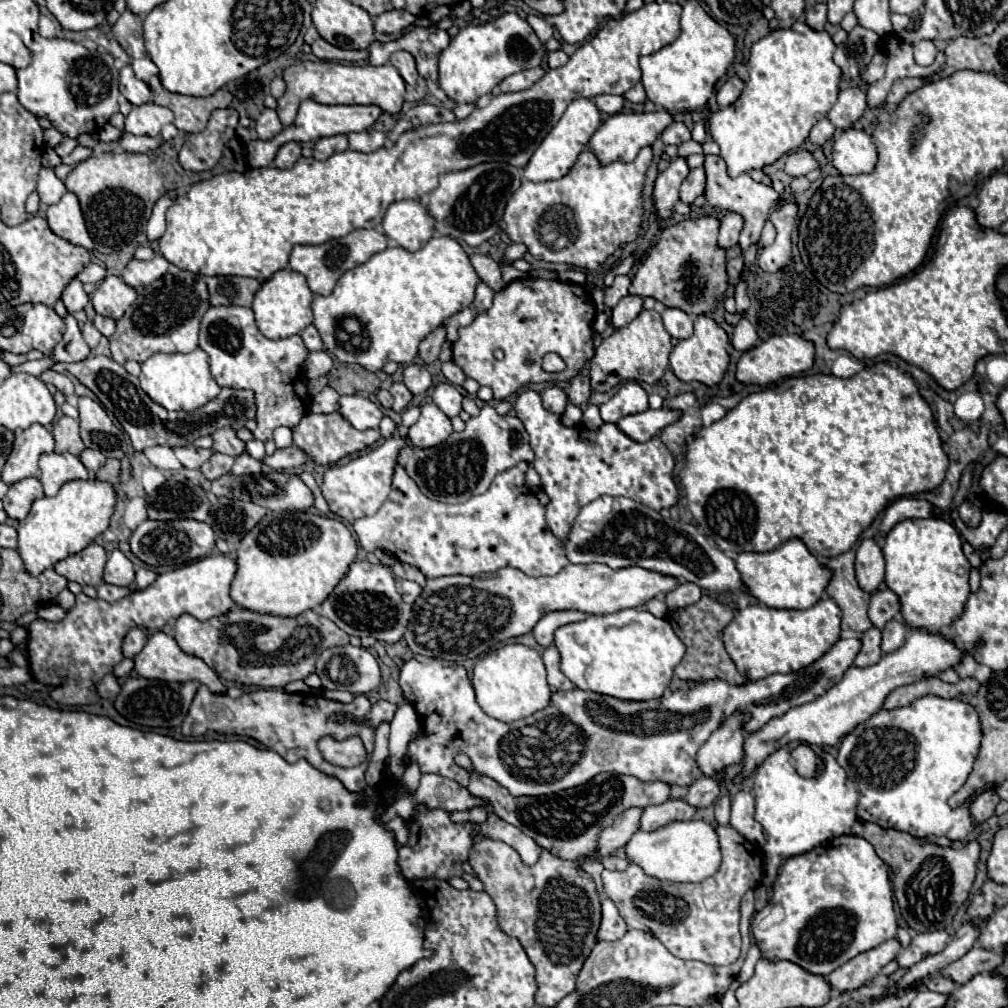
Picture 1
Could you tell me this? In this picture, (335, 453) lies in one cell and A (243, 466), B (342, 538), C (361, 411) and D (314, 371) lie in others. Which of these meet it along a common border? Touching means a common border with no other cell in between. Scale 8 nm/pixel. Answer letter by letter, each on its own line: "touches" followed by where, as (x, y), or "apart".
A: apart
B: apart
C: touches (354, 426)
D: apart

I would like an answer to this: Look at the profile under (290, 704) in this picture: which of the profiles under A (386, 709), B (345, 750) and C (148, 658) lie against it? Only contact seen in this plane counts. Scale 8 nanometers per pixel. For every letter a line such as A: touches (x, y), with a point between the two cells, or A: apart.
A: touches (366, 718)
B: touches (341, 739)
C: touches (210, 690)

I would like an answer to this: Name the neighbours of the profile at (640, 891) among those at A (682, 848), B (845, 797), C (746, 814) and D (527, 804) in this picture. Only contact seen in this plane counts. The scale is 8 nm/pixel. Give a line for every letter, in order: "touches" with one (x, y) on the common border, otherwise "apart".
A: touches (684, 881)
B: touches (762, 866)
C: touches (744, 836)
D: touches (602, 882)

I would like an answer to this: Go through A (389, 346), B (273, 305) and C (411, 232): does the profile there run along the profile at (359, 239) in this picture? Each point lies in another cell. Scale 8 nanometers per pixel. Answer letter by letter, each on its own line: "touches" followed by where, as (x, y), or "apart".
A: touches (350, 270)
B: touches (304, 277)
C: touches (385, 236)

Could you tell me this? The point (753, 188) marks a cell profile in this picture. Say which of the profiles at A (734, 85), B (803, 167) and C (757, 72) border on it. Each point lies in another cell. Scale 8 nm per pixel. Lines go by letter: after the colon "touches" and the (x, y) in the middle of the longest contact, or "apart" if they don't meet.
A: apart
B: apart
C: touches (726, 168)

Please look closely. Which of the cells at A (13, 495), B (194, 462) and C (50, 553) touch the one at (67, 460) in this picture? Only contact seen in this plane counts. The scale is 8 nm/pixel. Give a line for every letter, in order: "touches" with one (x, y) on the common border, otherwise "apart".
A: touches (41, 484)
B: apart
C: touches (66, 482)

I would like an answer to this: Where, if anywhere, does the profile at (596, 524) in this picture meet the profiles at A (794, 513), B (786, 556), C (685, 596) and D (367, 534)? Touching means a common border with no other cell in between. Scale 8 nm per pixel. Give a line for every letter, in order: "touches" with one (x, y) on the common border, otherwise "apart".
A: touches (707, 537)
B: touches (744, 582)
C: touches (695, 584)
D: touches (565, 553)

